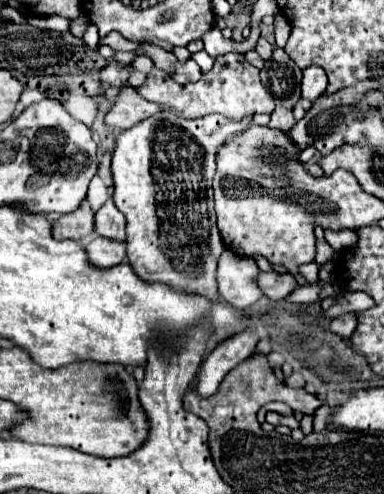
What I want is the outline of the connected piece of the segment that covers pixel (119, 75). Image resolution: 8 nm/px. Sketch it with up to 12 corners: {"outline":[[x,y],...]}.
{"outline":[[112,61],[100,69],[102,87],[124,87],[126,65]]}

